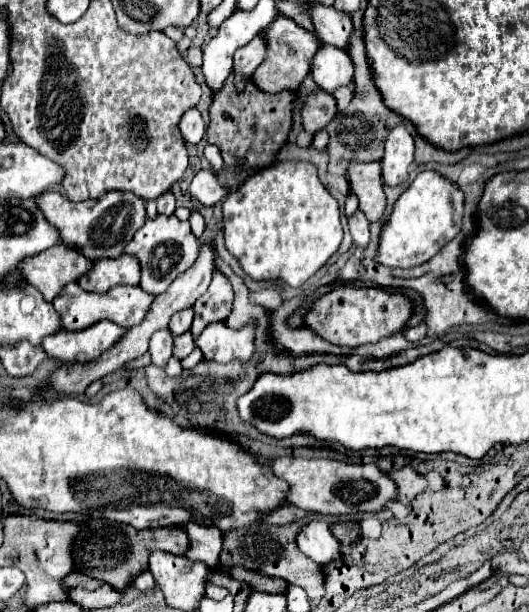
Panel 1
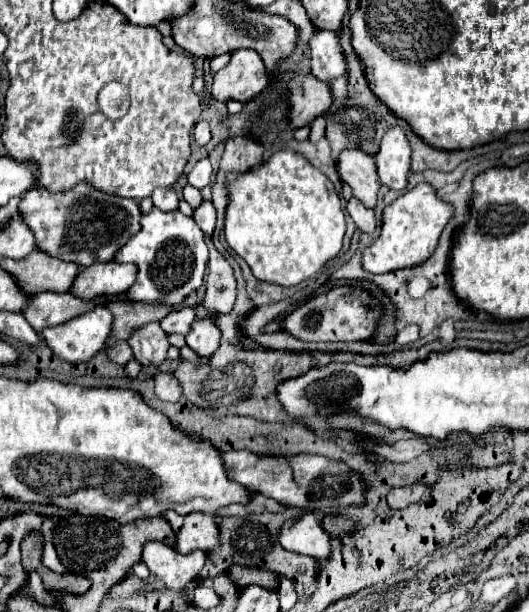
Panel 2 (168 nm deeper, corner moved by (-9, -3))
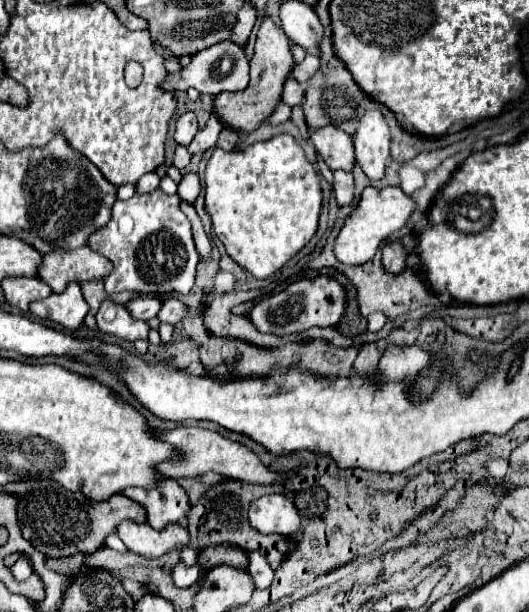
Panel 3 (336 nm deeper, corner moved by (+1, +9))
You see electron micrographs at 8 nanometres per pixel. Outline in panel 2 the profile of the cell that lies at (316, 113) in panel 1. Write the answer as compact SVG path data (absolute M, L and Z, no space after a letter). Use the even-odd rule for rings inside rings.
M316 76L296 78L296 84L290 86L290 124L294 128L308 126L318 116L326 114L332 106L332 92L328 84L316 80Z

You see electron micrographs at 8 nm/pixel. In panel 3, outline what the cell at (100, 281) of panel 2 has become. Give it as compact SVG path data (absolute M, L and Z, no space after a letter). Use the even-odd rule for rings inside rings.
M88 246L70 252L48 252L42 254L38 278L46 282L52 292L62 292L68 282L104 280L112 270L112 262Z

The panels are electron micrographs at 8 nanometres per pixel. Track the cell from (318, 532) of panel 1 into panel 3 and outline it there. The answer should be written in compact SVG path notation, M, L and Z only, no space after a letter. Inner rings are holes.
M270 494L254 500L248 510L248 522L262 534L288 536L302 528L294 502L284 494Z

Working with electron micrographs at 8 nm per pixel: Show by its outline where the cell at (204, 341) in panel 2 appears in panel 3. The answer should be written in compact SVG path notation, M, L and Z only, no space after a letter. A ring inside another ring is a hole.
M166 298L166 300L162 300L162 308L158 312L158 320L174 326L184 318L184 314L186 314L186 306L180 300Z

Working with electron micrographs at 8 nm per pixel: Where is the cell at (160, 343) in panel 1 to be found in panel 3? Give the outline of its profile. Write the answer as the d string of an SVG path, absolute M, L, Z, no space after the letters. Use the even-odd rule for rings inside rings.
M116 306L116 318L112 322L106 322L102 318L102 312L96 314L96 320L98 320L98 330L100 332L106 332L106 334L114 334L122 340L140 340L140 338L148 338L148 324L144 320L134 320L128 310L124 306Z

